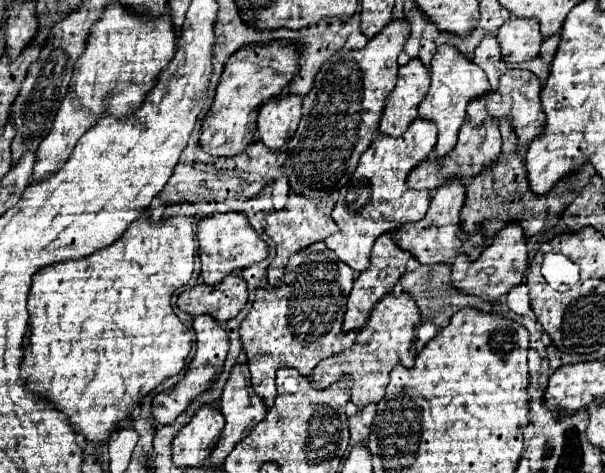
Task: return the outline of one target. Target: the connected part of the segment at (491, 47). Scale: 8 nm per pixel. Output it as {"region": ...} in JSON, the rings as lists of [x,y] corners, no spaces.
{"region":[[[486,35],[486,37],[482,39],[482,43],[478,45],[478,49],[474,51],[472,61],[488,75],[490,89],[496,91],[496,89],[498,89],[498,81],[500,81],[504,69],[508,71],[508,63],[502,61],[500,45],[498,45],[498,41],[496,41],[494,35]]]}

